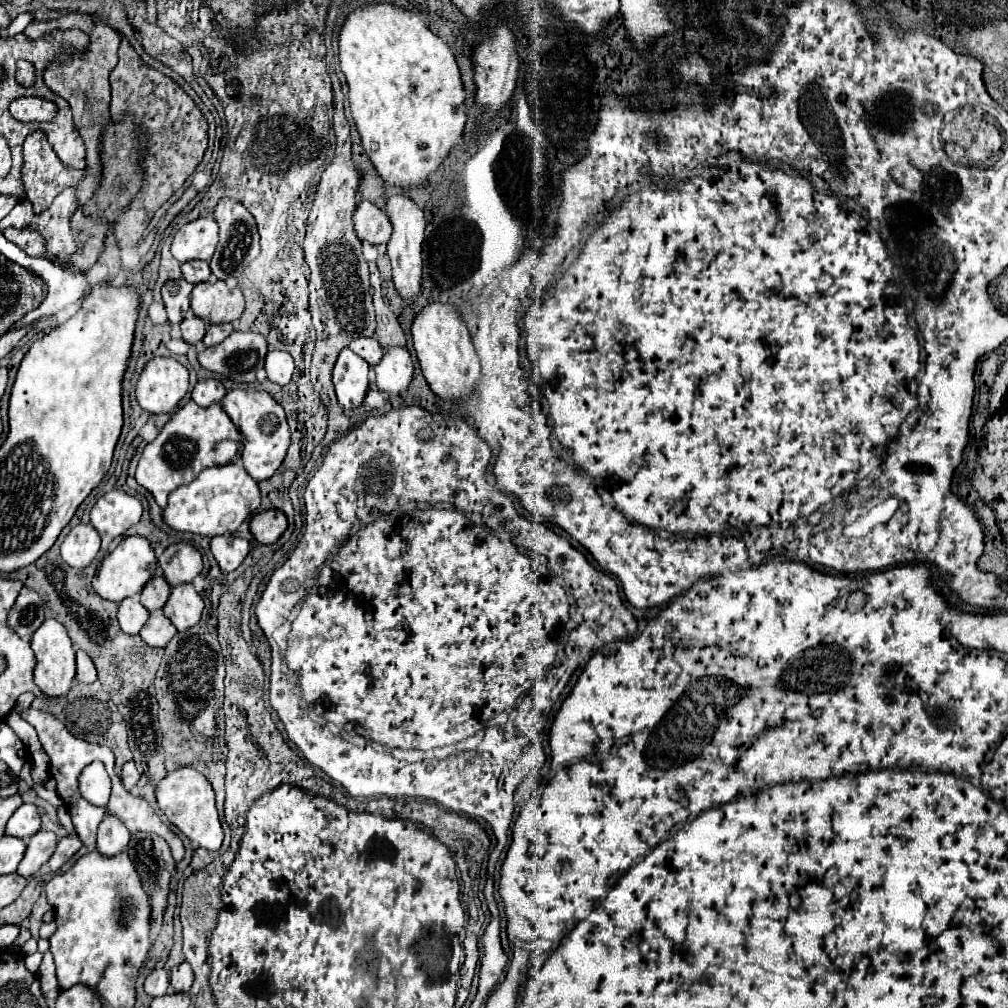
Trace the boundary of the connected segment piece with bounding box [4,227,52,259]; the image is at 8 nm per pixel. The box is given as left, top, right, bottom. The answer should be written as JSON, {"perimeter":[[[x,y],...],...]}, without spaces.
{"perimeter":[[[6,229],[4,231],[4,237],[12,243],[16,243],[24,253],[32,255],[32,257],[52,257],[48,251],[46,251],[46,241],[44,237],[36,231],[36,229]]]}

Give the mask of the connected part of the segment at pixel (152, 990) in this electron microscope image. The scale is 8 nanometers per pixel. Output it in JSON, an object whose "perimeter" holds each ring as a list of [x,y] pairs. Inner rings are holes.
{"perimeter":[[[154,969],[146,981],[144,981],[144,991],[150,995],[150,997],[160,997],[160,995],[166,995],[170,989],[170,979],[168,979],[168,973],[164,969]]]}

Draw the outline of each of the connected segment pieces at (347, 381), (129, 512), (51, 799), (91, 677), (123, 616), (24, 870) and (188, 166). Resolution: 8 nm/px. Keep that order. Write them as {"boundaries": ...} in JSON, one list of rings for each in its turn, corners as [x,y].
{"boundaries":[[[[342,349],[334,367],[332,381],[336,387],[340,407],[356,409],[362,405],[370,385],[368,363],[350,349]]],[[[120,489],[104,493],[90,511],[90,521],[102,537],[102,553],[108,551],[108,545],[116,537],[124,535],[132,525],[136,525],[140,521],[140,515],[142,505],[136,497]]],[[[34,783],[32,789],[34,789],[41,798],[49,802],[54,808],[57,809],[60,805],[63,805],[63,801],[60,799],[56,791],[46,791],[46,789],[42,789],[42,785],[38,785],[38,783]]],[[[82,649],[76,651],[76,665],[78,665],[78,671],[76,671],[78,681],[82,681],[82,683],[94,683],[96,681],[96,667],[94,667],[92,659]]],[[[128,597],[120,603],[120,609],[118,609],[118,623],[122,627],[124,633],[128,635],[138,635],[142,625],[146,623],[148,619],[148,611],[144,609],[144,605],[140,603],[138,597]]],[[[38,831],[34,837],[30,837],[28,849],[18,867],[18,873],[22,877],[32,877],[44,863],[48,863],[48,859],[56,849],[56,843],[58,843],[58,837],[56,833],[50,833],[50,831]]],[[[122,39],[120,45],[120,61],[110,73],[111,119],[118,121],[124,113],[130,113],[136,117],[136,123],[142,125],[150,137],[148,137],[148,155],[144,161],[144,173],[146,183],[144,189],[138,193],[138,197],[132,201],[132,205],[120,213],[120,221],[114,227],[114,235],[120,247],[134,247],[136,241],[142,239],[142,233],[152,217],[152,213],[176,191],[182,187],[182,183],[194,173],[194,169],[200,165],[206,145],[208,145],[208,125],[202,117],[200,109],[194,105],[194,101],[184,93],[180,85],[176,85],[170,77],[164,73],[150,69],[142,63],[142,59],[136,55],[136,51],[130,47],[128,39]]]]}

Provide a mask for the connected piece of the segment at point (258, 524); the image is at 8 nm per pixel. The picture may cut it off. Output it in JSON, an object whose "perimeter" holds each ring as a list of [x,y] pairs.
{"perimeter":[[[268,509],[264,513],[258,513],[250,521],[250,531],[254,539],[262,545],[272,545],[280,539],[280,535],[286,531],[288,521],[286,515],[278,509]]]}

